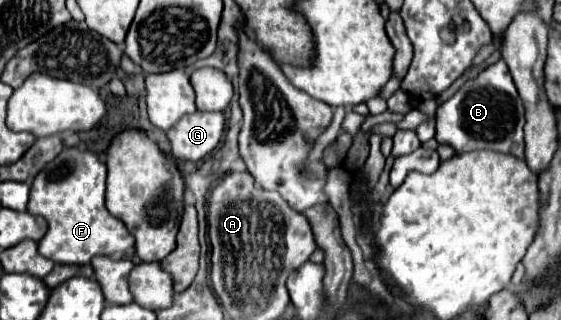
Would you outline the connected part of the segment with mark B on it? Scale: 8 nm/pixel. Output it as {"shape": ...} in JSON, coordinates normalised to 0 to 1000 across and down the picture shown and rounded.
{"shape":[[[888,191],[873,209],[866,209],[848,247],[834,253],[831,266],[820,272],[820,284],[791,316],[781,334],[777,353],[777,441],[784,453],[802,453],[813,478],[838,478],[838,472],[888,472],[888,478],[906,478],[923,497],[934,497],[934,322],[927,316],[927,297],[920,284],[920,266],[913,253],[913,234],[902,209],[898,191]]]}

